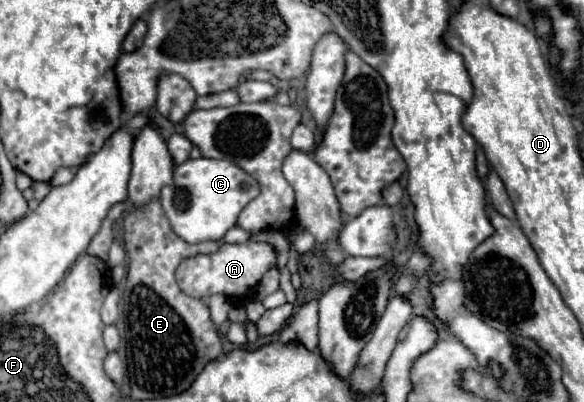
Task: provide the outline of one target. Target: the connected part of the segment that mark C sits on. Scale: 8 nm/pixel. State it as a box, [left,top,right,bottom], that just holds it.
[161,157,259,243]

